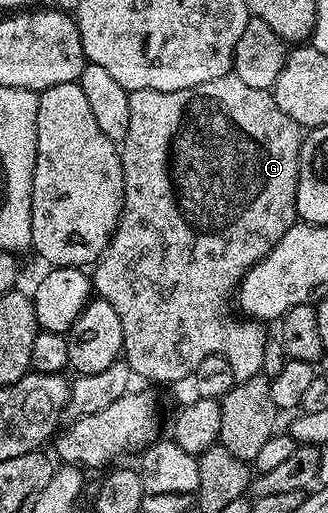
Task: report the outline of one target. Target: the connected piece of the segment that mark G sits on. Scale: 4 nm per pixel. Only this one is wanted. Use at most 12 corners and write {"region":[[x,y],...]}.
{"region":[[233,72],[129,91],[92,290],[131,375],[235,383],[226,297],[296,222],[303,131]]}

